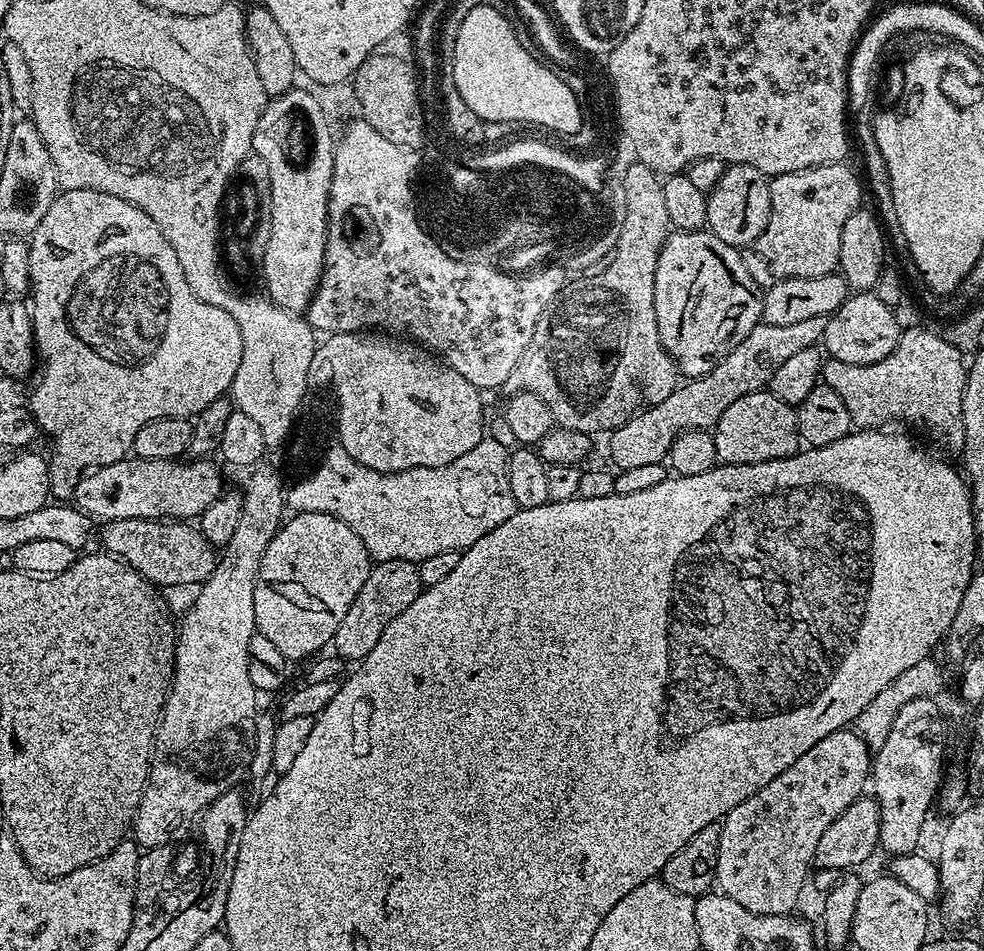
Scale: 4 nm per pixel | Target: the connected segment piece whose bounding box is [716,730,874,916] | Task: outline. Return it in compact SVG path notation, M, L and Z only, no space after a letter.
M841 730L822 738L818 746L810 746L810 750L806 750L794 766L782 770L774 782L766 782L766 786L746 798L746 802L738 802L722 821L723 842L716 871L719 891L754 914L793 915L797 911L800 892L806 888L806 881L813 871L822 834L826 834L830 824L854 801L865 795L864 787L867 784L869 787L873 763L874 752L868 740L859 731Z

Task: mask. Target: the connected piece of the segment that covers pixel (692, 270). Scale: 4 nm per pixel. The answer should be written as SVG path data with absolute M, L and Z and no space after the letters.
M711 230L695 232L673 231L660 252L659 266L656 271L656 291L658 293L658 311L660 330L664 343L672 353L679 371L685 377L695 378L710 374L754 330L762 323L764 302L762 288L756 285L748 264L743 260L741 249L722 242Z

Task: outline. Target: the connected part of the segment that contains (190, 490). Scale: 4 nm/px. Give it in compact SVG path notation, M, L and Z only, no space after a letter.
M125 458L89 471L75 485L75 503L100 522L126 518L200 518L226 488L219 466L212 462L208 458Z

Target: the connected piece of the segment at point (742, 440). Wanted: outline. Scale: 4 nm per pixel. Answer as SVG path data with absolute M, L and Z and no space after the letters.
M770 390L751 392L746 394L746 398L738 398L738 402L734 402L734 406L728 407L726 414L718 418L714 435L720 460L725 464L757 464L763 460L795 456L798 451L798 416L793 405L782 402L782 398L778 398Z

